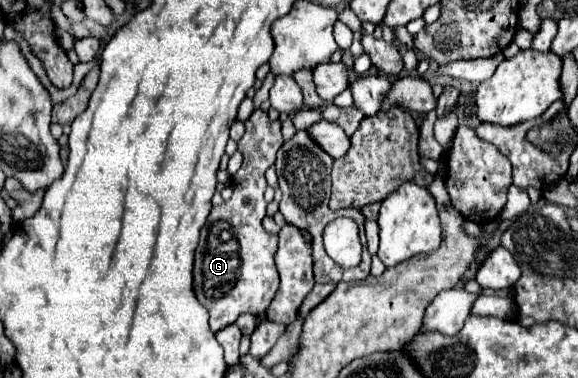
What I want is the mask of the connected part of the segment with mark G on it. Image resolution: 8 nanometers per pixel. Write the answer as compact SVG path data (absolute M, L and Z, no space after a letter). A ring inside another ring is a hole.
M254 109L252 117L246 121L246 133L238 141L244 163L232 175L234 193L220 207L212 207L208 221L202 227L194 261L194 293L210 311L212 331L232 325L242 313L264 315L274 293L278 291L278 273L274 267L278 237L264 231L262 219L266 215L266 169L274 163L282 143L280 121L270 121L266 111Z

